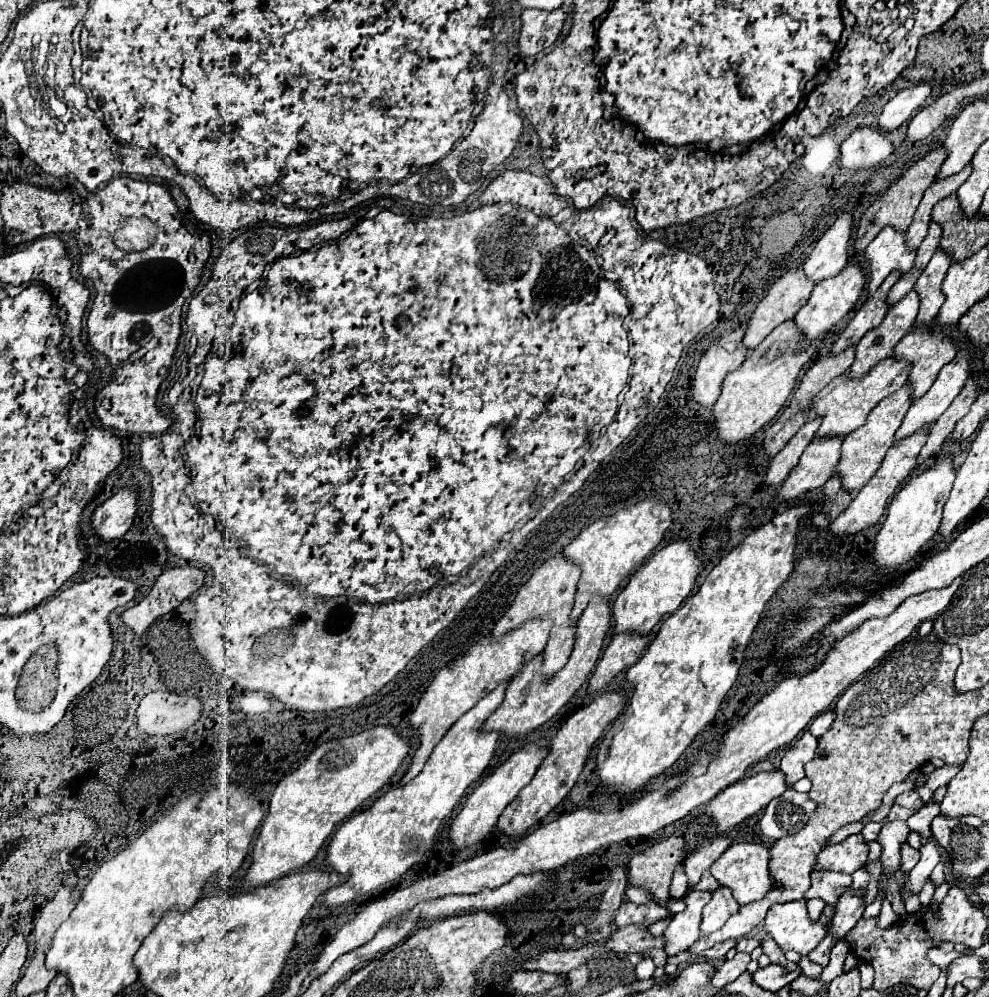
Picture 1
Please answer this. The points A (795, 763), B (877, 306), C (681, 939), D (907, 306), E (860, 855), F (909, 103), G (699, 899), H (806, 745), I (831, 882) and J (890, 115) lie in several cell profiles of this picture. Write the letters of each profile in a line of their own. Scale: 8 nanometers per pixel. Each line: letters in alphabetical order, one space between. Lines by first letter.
A H
B
C G
D
E
F J
I

